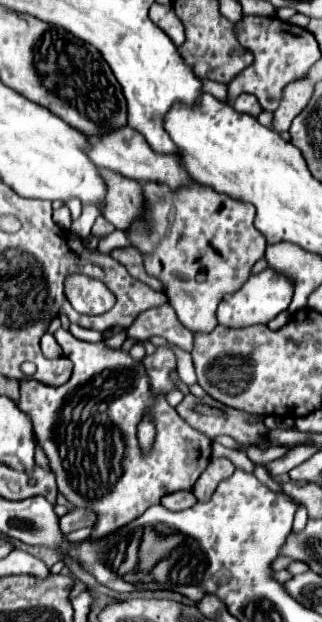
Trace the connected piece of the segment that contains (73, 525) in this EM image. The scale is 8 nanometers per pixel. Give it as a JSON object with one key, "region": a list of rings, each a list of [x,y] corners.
{"region":[[[74,508],[72,512],[68,512],[66,516],[60,518],[60,528],[64,528],[66,534],[84,528],[84,526],[94,526],[96,522],[96,512],[86,510],[86,508]]]}

